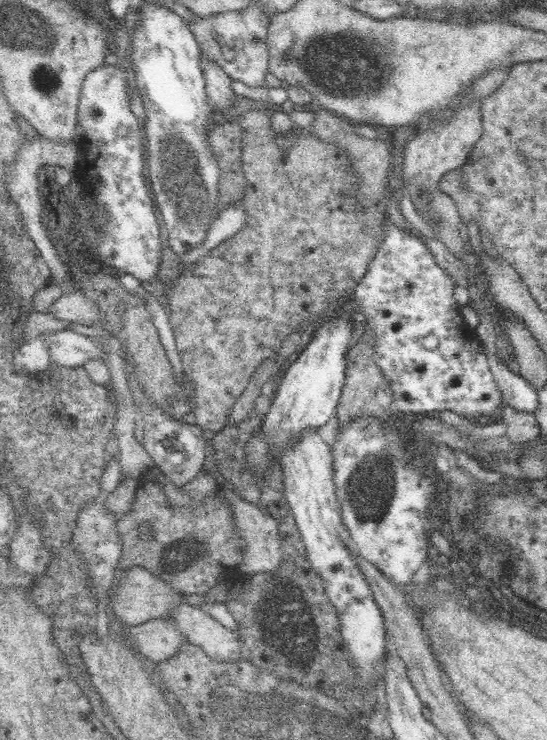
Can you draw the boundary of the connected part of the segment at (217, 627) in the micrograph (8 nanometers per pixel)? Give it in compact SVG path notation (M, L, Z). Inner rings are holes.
M182 602L171 610L169 619L191 644L199 645L212 661L226 663L241 658L241 645L232 630L198 606Z

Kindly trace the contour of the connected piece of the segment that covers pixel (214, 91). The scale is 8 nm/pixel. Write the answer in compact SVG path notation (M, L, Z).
M201 53L201 69L207 97L218 106L218 111L228 110L234 105L232 98L235 95L232 91L231 78L218 63L210 61L204 53Z

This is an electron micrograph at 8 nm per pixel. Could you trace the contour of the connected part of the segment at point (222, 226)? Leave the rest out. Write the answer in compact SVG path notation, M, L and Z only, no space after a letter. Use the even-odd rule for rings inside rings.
M239 201L220 208L214 224L208 230L208 236L204 238L204 242L185 255L179 255L180 258L184 258L184 263L190 265L199 261L215 246L225 242L234 234L238 234L246 226L246 212L244 212L243 207L244 202Z

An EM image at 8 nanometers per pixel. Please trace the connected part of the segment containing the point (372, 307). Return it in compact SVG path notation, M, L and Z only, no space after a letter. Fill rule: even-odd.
M386 222L386 238L379 244L365 275L354 290L349 307L365 316L373 333L374 362L390 383L398 412L434 414L451 410L468 418L492 418L502 406L503 394L490 370L488 357L477 343L477 335L464 321L460 306L454 301L454 279L438 266L434 255L423 241Z

